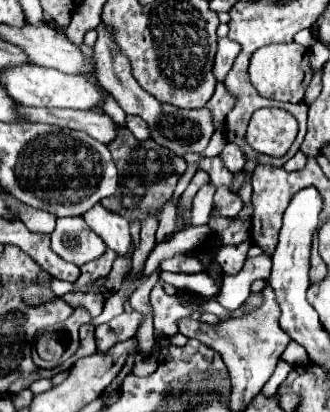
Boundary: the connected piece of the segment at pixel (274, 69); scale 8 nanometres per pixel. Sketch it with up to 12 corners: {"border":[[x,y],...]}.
{"border":[[278,43],[250,59],[266,99],[300,103],[312,79],[306,47]]}

